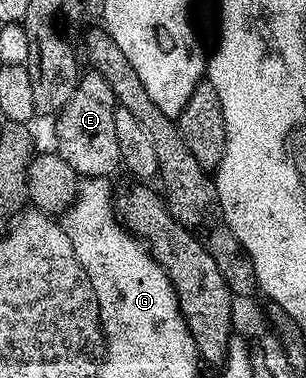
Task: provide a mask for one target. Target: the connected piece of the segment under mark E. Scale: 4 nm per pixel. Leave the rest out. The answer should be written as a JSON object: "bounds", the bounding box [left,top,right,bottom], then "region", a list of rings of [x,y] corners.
{"bounds":[57,70,123,178],"region":[[[87,70],[80,75],[73,90],[73,98],[57,113],[59,120],[60,158],[83,178],[107,178],[110,172],[120,171],[123,159],[121,146],[117,146],[117,130],[113,127],[113,118],[117,101],[109,82],[100,72]]]}

